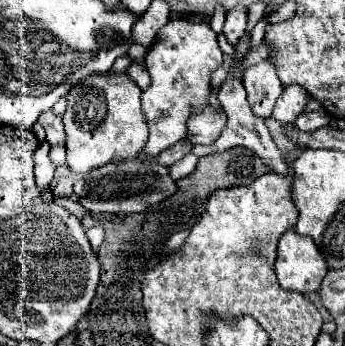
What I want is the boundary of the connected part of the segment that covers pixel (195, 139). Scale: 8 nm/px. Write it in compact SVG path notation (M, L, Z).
M210 106L202 112L190 118L188 122L188 140L192 144L210 144L220 136L220 132L226 126L226 114L214 112Z

